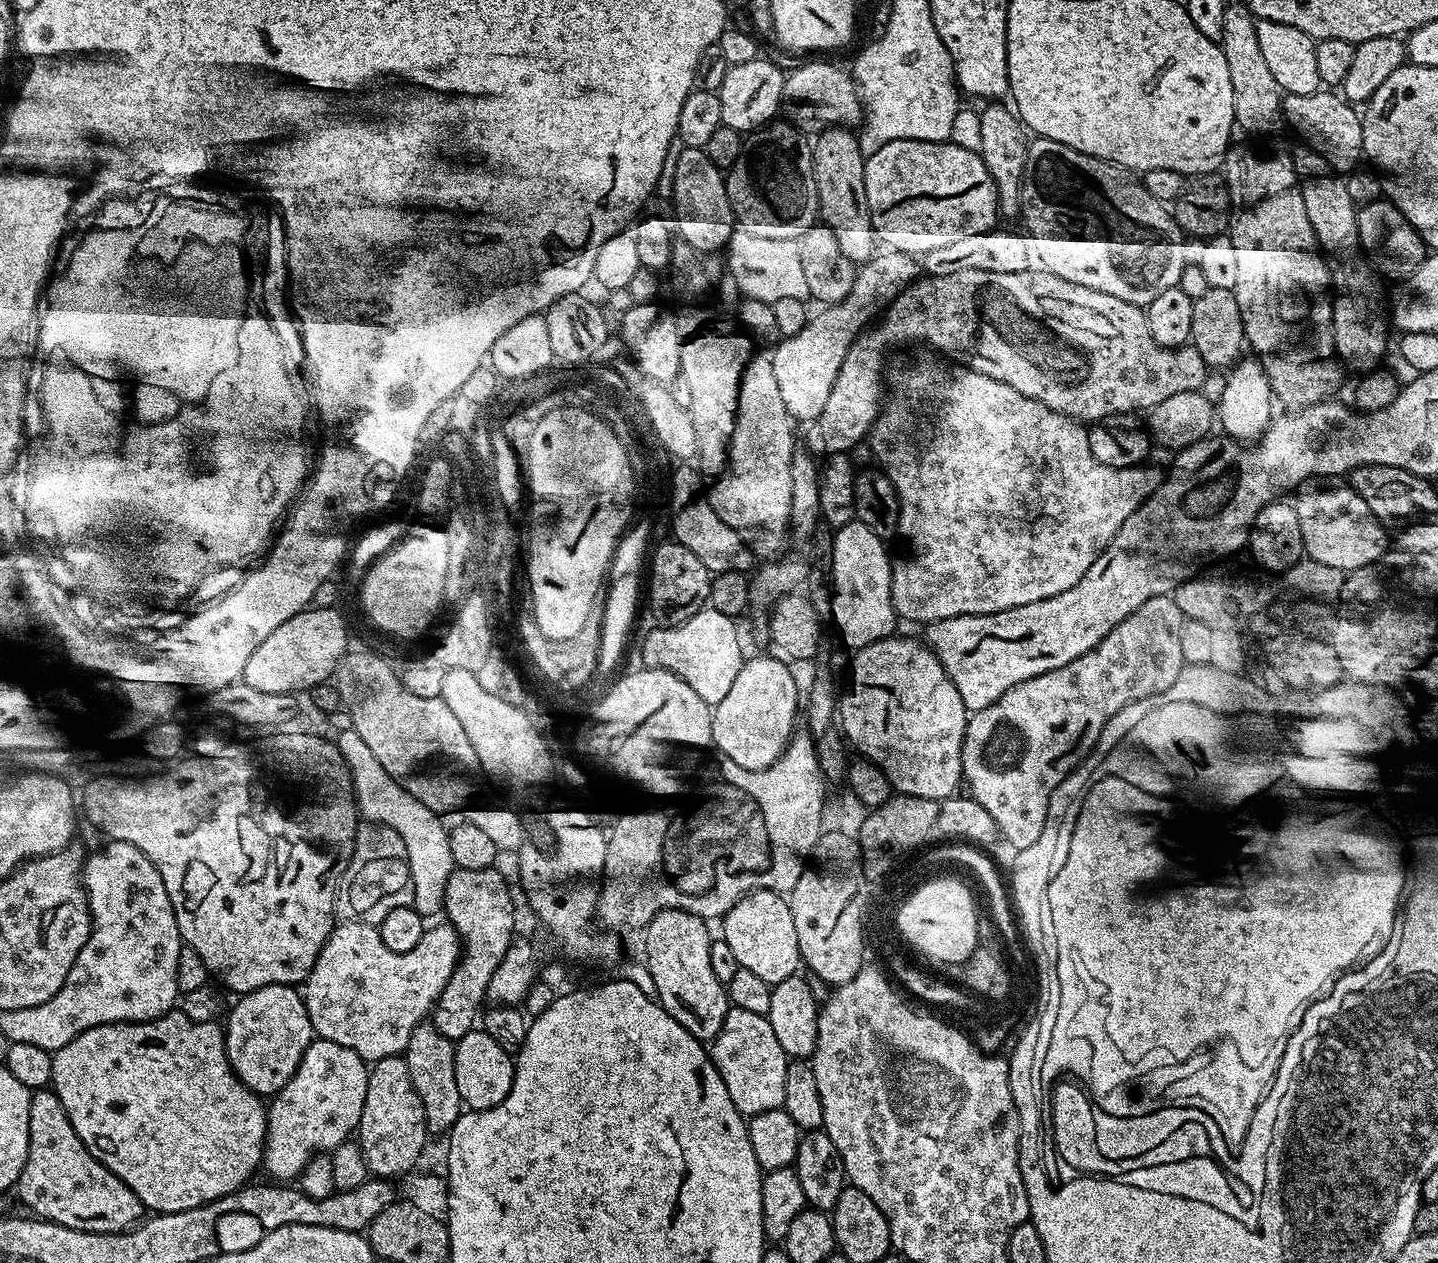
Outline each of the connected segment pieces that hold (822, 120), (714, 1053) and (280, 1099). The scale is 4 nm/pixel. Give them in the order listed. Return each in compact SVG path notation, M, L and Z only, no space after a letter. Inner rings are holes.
M804 64L789 71L784 78L782 112L805 134L819 134L826 128L852 126L862 116L862 101L853 77L832 64Z
M729 1007L722 1030L711 1041L710 1055L722 1082L726 1082L730 1102L734 1102L741 1116L751 1118L766 1110L784 1107L786 1070L790 1057L782 1050L767 1016Z
M313 1039L300 1059L300 1064L290 1082L280 1093L271 1097L266 1108L268 1134L262 1164L265 1169L268 1167L277 1176L275 1177L277 1181L295 1181L313 1156L337 1148L342 1141L349 1139L359 1129L362 1106L366 1106L368 1069L369 1065L358 1054L354 1054L354 1050L338 1046L338 1042Z

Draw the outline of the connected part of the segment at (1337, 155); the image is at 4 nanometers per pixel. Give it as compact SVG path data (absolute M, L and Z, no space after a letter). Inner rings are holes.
M1321 90L1314 94L1285 95L1282 100L1282 116L1302 139L1308 140L1307 147L1316 152L1341 174L1348 174L1361 163L1364 156L1361 113L1332 90Z

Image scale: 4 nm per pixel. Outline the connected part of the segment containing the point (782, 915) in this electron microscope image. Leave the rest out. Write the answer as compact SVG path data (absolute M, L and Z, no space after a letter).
M757 890L738 901L722 917L722 939L741 968L758 974L762 982L773 985L801 971L802 961L798 950L798 930L794 930L794 914L790 914L787 899L779 892Z

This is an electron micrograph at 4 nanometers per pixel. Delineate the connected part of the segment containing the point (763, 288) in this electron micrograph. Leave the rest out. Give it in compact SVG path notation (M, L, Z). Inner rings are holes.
M743 230L733 231L726 245L728 252L727 275L732 276L740 288L740 296L766 302L772 305L778 298L798 298L807 301L810 297L810 286L806 286L806 277L802 271L802 254L797 241L783 240L782 238L758 238L758 234L750 234Z

